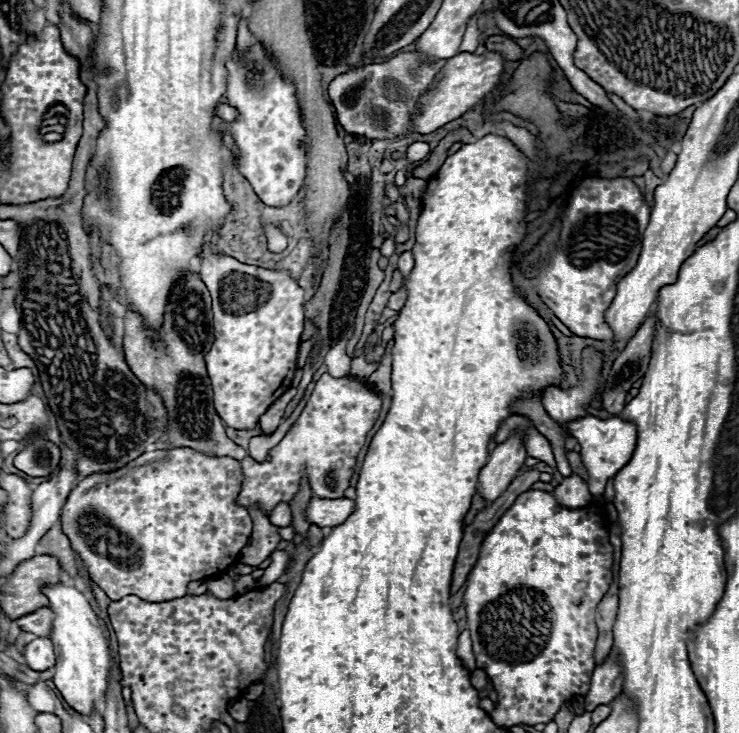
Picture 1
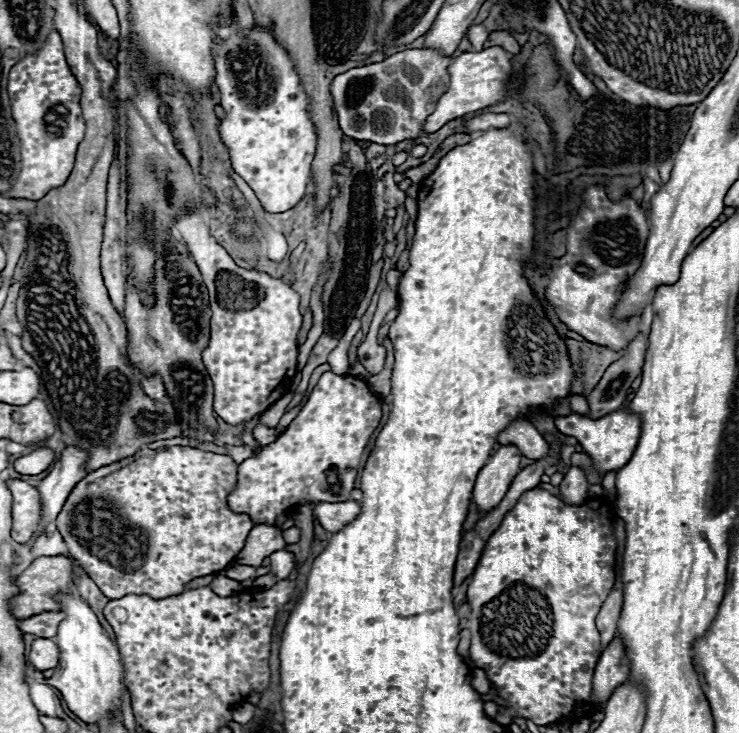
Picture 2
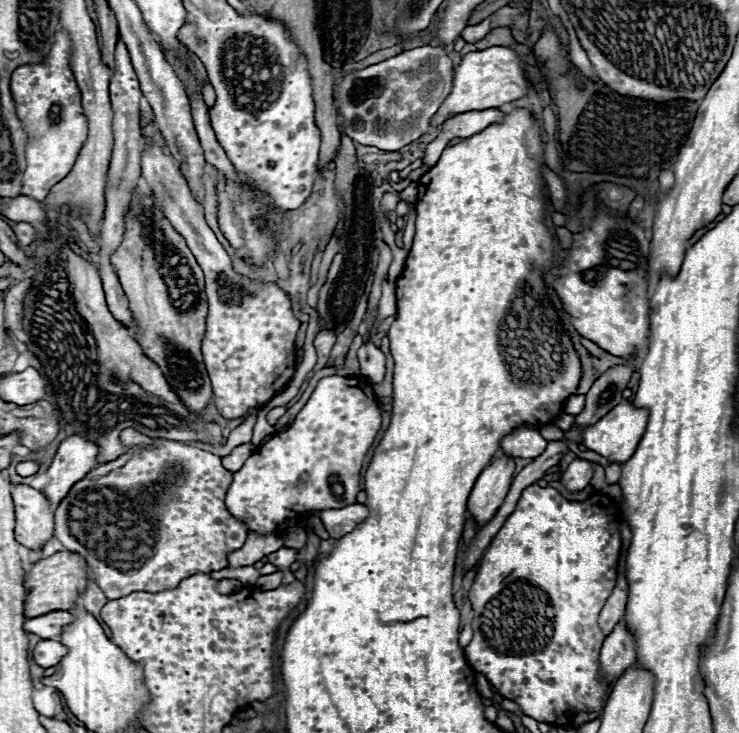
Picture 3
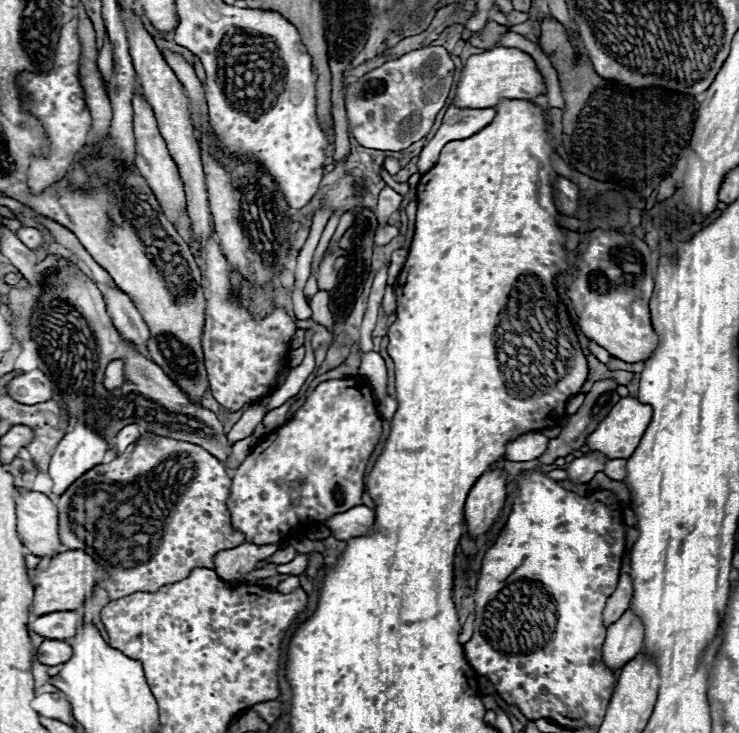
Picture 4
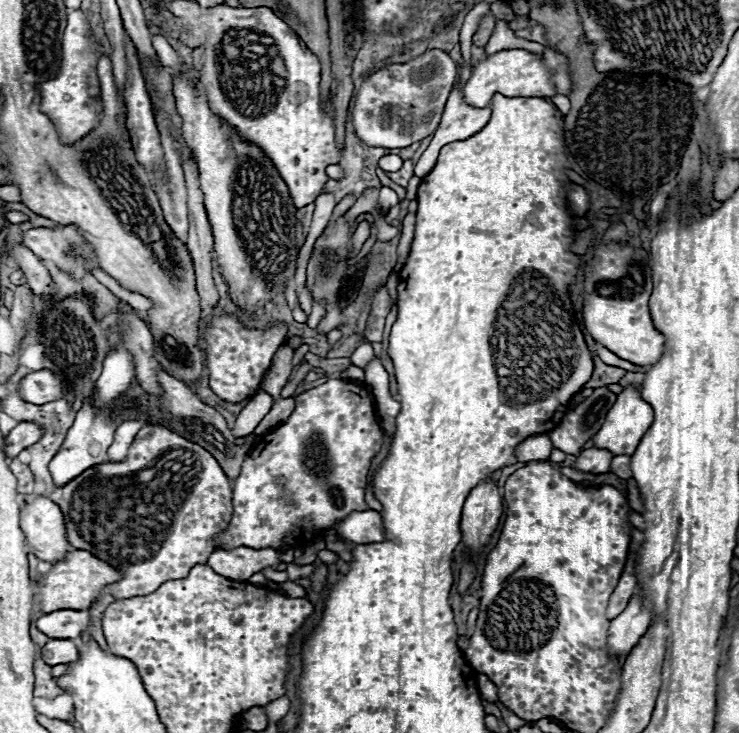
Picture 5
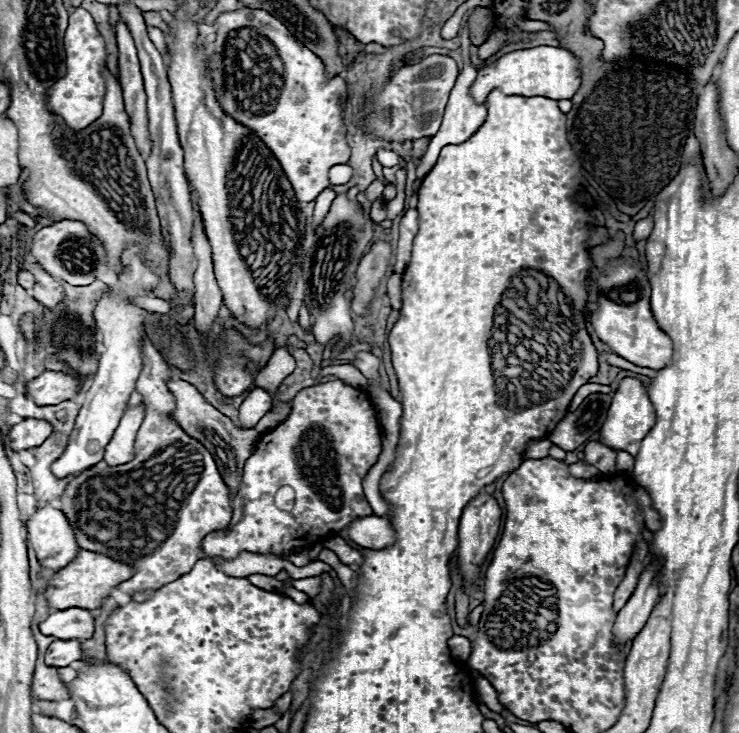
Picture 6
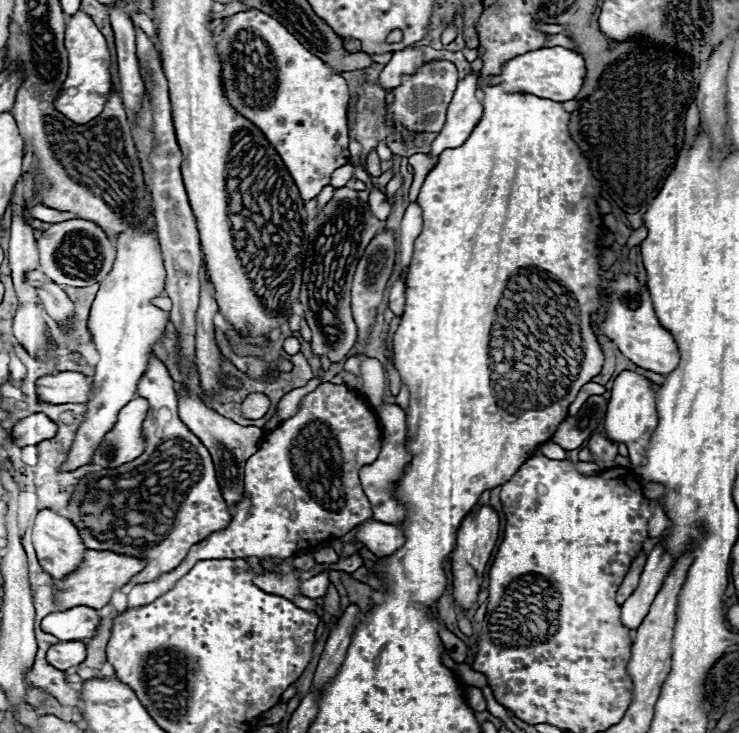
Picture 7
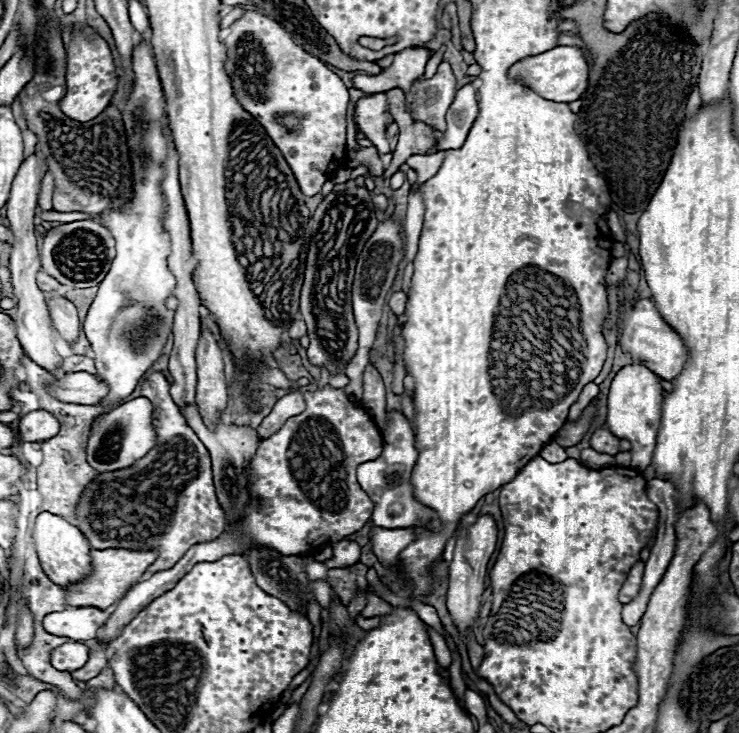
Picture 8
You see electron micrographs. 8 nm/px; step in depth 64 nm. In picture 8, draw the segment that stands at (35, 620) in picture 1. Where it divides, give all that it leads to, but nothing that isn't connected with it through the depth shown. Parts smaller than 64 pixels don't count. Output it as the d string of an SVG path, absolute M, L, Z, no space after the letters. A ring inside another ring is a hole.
M66 608L62 612L48 614L42 624L44 630L54 636L64 636L70 640L90 640L96 638L96 632L104 622L108 620L108 614L104 614L98 608Z

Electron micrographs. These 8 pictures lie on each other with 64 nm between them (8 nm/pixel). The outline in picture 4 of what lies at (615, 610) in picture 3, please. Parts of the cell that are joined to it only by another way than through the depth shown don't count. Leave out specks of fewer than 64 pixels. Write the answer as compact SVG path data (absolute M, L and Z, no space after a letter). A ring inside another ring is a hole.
M624 560L624 568L622 568L622 574L620 574L620 580L618 580L618 588L608 598L604 614L602 614L606 628L610 628L628 610L630 600L632 600L632 580L628 576L628 566L626 566L626 560Z

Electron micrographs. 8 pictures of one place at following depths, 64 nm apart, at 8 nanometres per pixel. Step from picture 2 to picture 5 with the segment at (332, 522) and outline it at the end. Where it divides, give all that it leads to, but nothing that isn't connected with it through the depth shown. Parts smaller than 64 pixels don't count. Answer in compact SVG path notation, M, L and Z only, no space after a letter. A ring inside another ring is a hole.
M356 510L336 524L336 532L342 540L356 544L380 542L384 540L384 530L380 524L380 514L376 510Z

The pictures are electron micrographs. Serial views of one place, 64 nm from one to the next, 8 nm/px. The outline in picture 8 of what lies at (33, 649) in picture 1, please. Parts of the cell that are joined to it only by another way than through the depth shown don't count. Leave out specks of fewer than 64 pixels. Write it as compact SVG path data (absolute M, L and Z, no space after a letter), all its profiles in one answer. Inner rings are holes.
M66 642L52 650L50 662L56 670L78 670L88 660L88 646L82 642Z

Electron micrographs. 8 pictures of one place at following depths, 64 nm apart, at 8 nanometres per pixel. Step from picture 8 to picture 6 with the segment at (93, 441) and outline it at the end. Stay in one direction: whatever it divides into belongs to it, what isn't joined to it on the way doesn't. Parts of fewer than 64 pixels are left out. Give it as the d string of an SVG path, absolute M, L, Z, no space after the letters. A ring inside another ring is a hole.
M130 406L122 416L110 444L104 450L104 462L110 466L126 464L134 456L136 432L144 420L144 406Z

